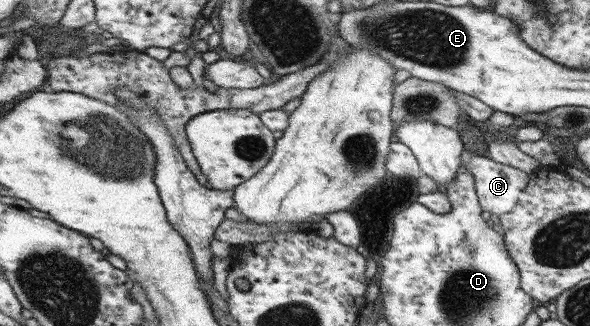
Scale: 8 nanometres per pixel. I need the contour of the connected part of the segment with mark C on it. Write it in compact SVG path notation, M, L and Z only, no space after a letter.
M466 155L463 166L475 179L475 190L478 191L482 210L496 215L498 219L503 214L519 210L519 194L523 194L529 181L527 173L495 162L486 155Z

